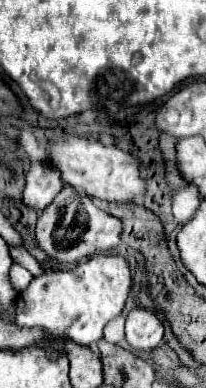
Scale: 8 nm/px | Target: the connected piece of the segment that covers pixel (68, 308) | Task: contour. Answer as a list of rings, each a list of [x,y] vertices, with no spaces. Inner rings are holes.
[[[92,255],[88,261],[74,269],[56,269],[40,277],[34,277],[28,289],[18,297],[16,325],[20,327],[42,327],[52,335],[72,337],[74,343],[90,347],[102,339],[106,323],[120,315],[126,305],[132,287],[132,271],[128,261],[118,255]],[[62,289],[62,291],[60,291]]]

